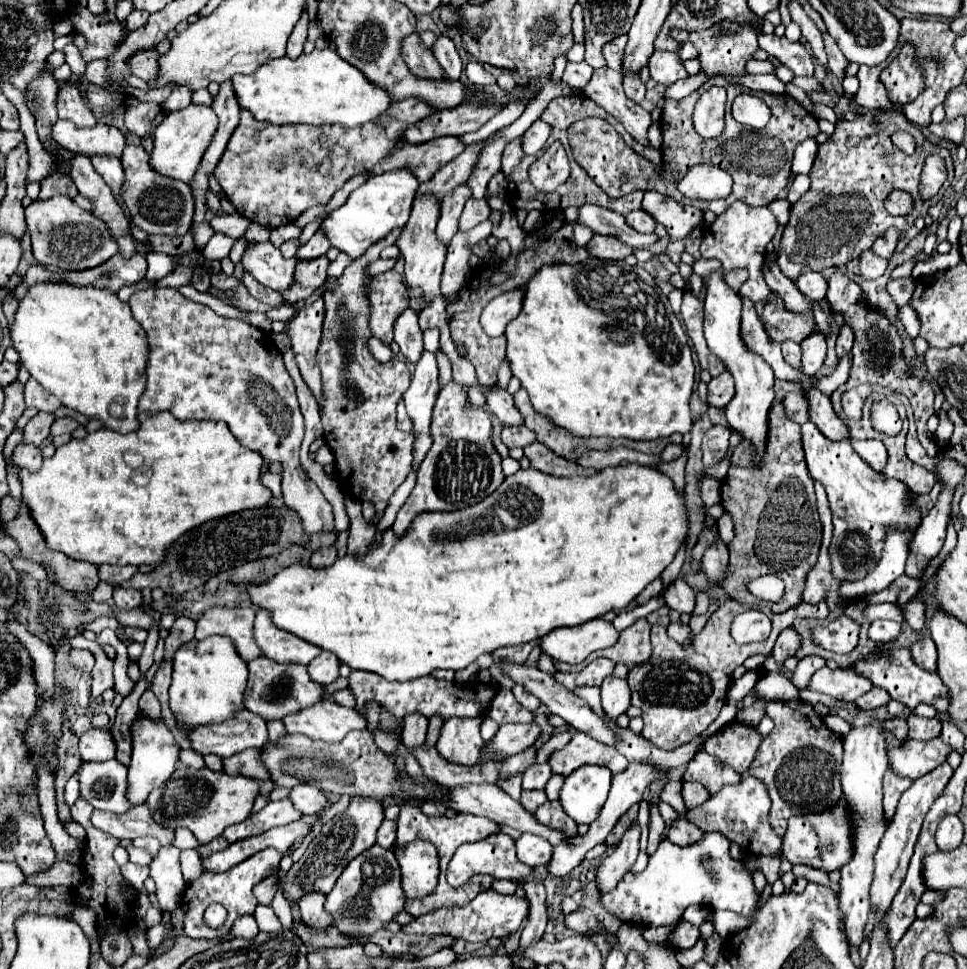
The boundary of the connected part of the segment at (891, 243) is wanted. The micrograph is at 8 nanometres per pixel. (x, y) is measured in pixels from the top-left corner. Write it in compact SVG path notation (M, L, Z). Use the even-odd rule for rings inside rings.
M889 229L889 233L885 233L885 237L879 237L879 239L873 243L871 251L873 251L877 257L889 259L891 253L895 251L895 245L897 245L897 239L899 239L899 237L901 237L901 235L899 235L895 229Z

